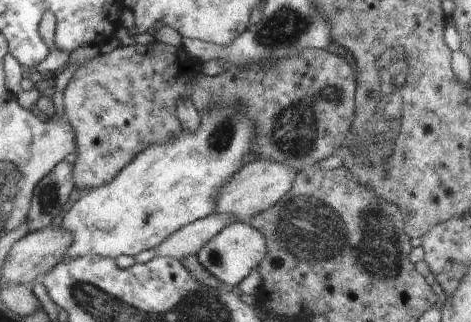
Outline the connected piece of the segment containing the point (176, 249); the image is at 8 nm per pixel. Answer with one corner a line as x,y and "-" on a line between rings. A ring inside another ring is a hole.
211,214
208,217
178,228
167,235
153,250
155,257
169,257
178,261
198,252
220,230
234,219
230,215

